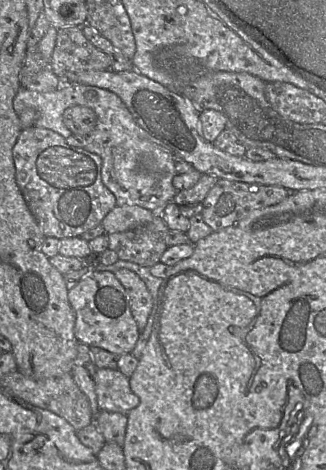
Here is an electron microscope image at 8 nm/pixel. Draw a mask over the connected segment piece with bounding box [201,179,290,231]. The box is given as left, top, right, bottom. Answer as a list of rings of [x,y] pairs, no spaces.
[[[218,179],[203,201],[201,214],[204,221],[213,231],[220,231],[235,225],[255,210],[282,202],[289,194],[290,191],[277,185],[263,185]]]

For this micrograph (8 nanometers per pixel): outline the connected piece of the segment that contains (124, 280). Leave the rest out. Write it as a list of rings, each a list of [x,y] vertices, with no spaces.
[[[118,269],[115,277],[125,288],[128,295],[132,317],[135,319],[139,333],[145,328],[153,307],[153,299],[144,281],[129,269]]]

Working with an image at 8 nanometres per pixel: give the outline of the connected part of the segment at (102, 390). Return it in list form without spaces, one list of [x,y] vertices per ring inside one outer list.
[[[97,368],[94,375],[95,393],[99,409],[127,415],[137,407],[139,398],[129,385],[129,378],[119,369]]]

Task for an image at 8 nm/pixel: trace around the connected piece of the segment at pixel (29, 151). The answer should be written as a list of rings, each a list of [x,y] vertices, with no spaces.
[[[45,128],[22,129],[12,150],[16,183],[45,237],[80,237],[99,226],[116,206],[115,196],[103,185],[102,159],[73,147],[61,135]]]

